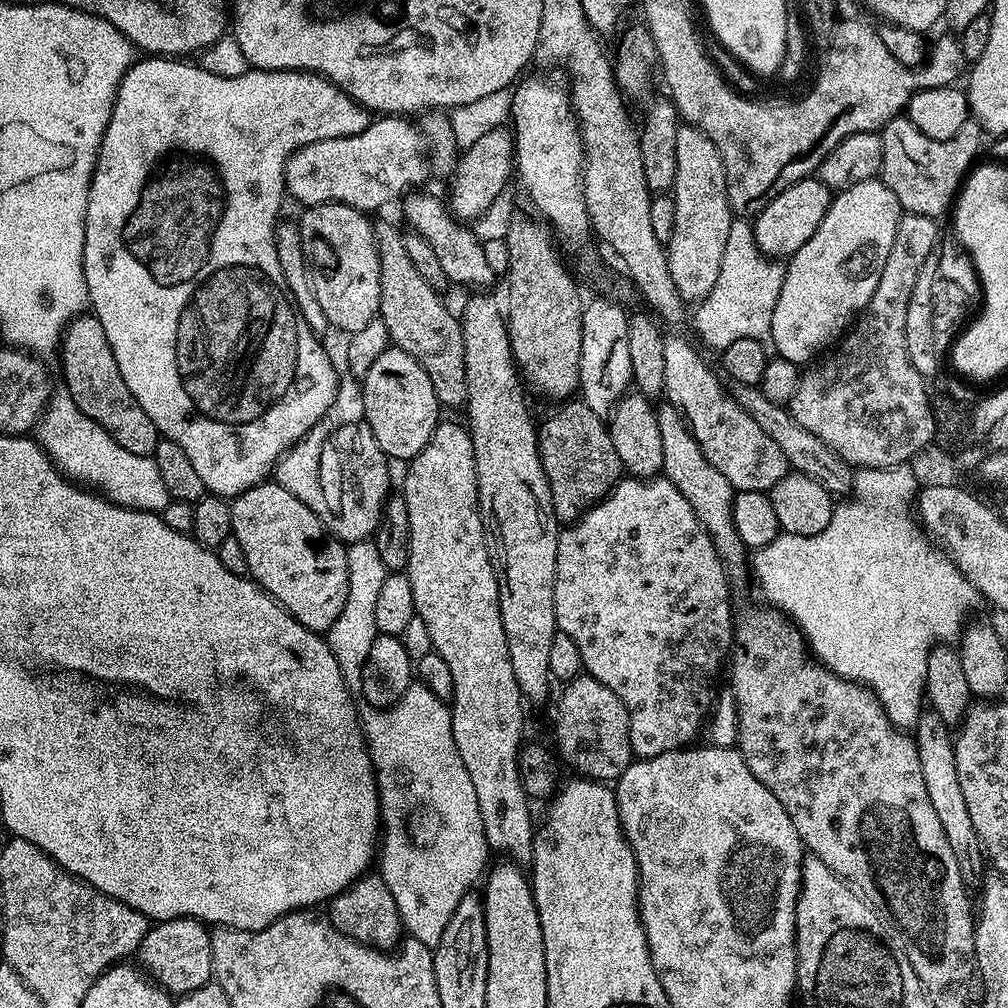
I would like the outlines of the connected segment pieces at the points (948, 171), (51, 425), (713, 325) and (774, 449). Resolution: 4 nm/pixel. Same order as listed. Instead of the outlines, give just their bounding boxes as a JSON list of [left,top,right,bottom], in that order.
[[879,115,986,218],[34,394,170,514],[695,218,784,350],[664,335,790,492]]

